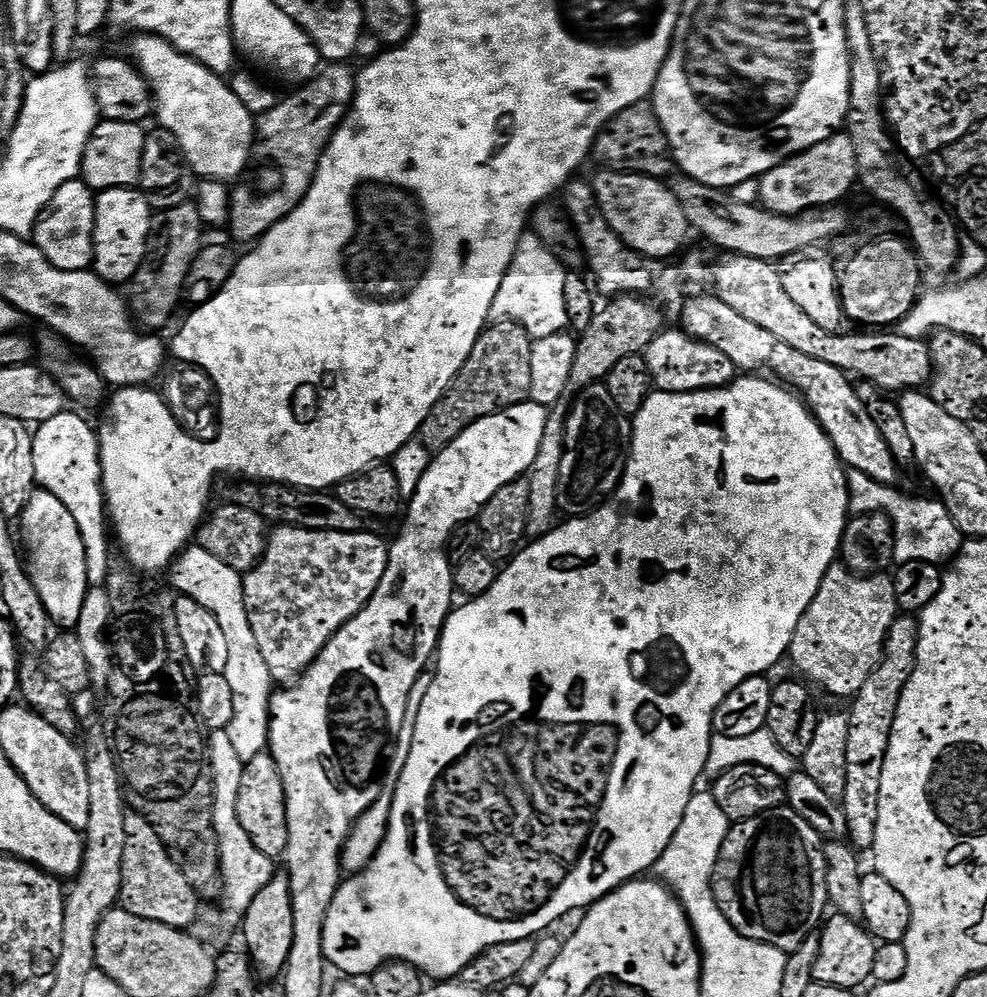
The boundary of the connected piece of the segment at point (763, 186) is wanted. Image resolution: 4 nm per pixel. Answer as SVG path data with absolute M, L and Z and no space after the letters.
M841 130L826 138L826 142L818 142L818 146L810 146L805 152L783 160L766 175L759 177L758 200L774 214L797 216L808 208L827 208L830 204L840 204L857 180L854 142L850 142L847 131Z

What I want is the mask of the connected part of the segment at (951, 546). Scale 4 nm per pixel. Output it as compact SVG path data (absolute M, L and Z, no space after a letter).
M848 472L848 510L853 515L881 512L892 523L892 540L895 546L893 561L897 565L906 562L930 562L943 565L960 548L962 534L950 518L947 506L940 498L911 500L899 492L899 487L879 484L874 478L866 478L861 472Z

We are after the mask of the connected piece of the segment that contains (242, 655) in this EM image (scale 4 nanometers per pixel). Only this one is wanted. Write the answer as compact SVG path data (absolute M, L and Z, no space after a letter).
M198 546L185 548L172 561L171 572L171 587L181 596L194 598L198 606L206 606L206 610L210 610L210 614L218 618L218 626L222 626L222 634L226 637L226 647L230 653L224 677L226 682L230 682L230 691L234 693L234 718L230 718L230 726L226 730L238 758L244 765L248 764L250 758L258 758L258 754L262 754L268 747L274 681L270 666L266 666L266 661L262 658L262 650L258 650L254 630L250 630L244 597L244 577L238 570L234 570L234 566L226 566L222 558L214 558L210 550L202 550Z

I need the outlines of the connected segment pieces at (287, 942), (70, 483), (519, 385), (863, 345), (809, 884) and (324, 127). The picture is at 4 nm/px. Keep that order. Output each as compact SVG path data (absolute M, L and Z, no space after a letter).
M276 874L250 902L250 910L246 910L242 921L246 951L261 981L272 980L281 975L290 958L290 946L294 946L294 906L290 894L290 882L287 875Z
M65 410L47 424L37 427L32 437L32 457L34 458L34 474L37 485L43 491L54 494L70 514L74 514L74 522L78 522L78 530L82 534L82 542L86 546L86 574L88 583L94 588L103 588L107 582L110 569L108 560L108 536L110 540L110 521L104 503L104 486L100 483L100 441L95 427L92 428L80 417L76 410Z
M497 320L489 323L481 332L470 358L466 358L462 370L458 370L454 382L450 382L442 398L438 398L430 414L426 414L426 422L422 422L418 433L420 443L433 454L441 452L462 434L462 430L474 426L474 422L510 406L525 404L532 394L530 354L533 343L528 331L518 322Z
M735 254L725 255L723 259L716 268L714 295L726 302L730 310L738 310L742 318L754 322L754 326L762 326L762 330L770 330L774 338L786 342L786 346L802 350L806 358L818 358L818 362L838 366L838 370L847 372L849 377L873 384L885 394L916 390L931 381L932 357L927 341L906 338L898 330L822 330L822 326L815 324L786 294L780 269L775 263Z
M787 806L733 823L714 866L712 889L722 914L726 914L730 926L734 926L738 934L774 946L785 954L798 950L798 946L821 927L826 916L824 908L829 907L822 838L793 808Z
M328 62L311 80L301 83L297 92L292 92L288 97L277 99L276 104L269 112L259 113L254 124L254 143L250 153L250 159L246 164L241 182L237 188L231 189L232 215L230 217L230 229L236 240L259 241L264 233L268 232L280 220L285 220L300 203L304 201L304 195L310 190L312 179L320 165L320 159L336 128L348 115L353 100L356 98L356 72L348 69L344 62Z

